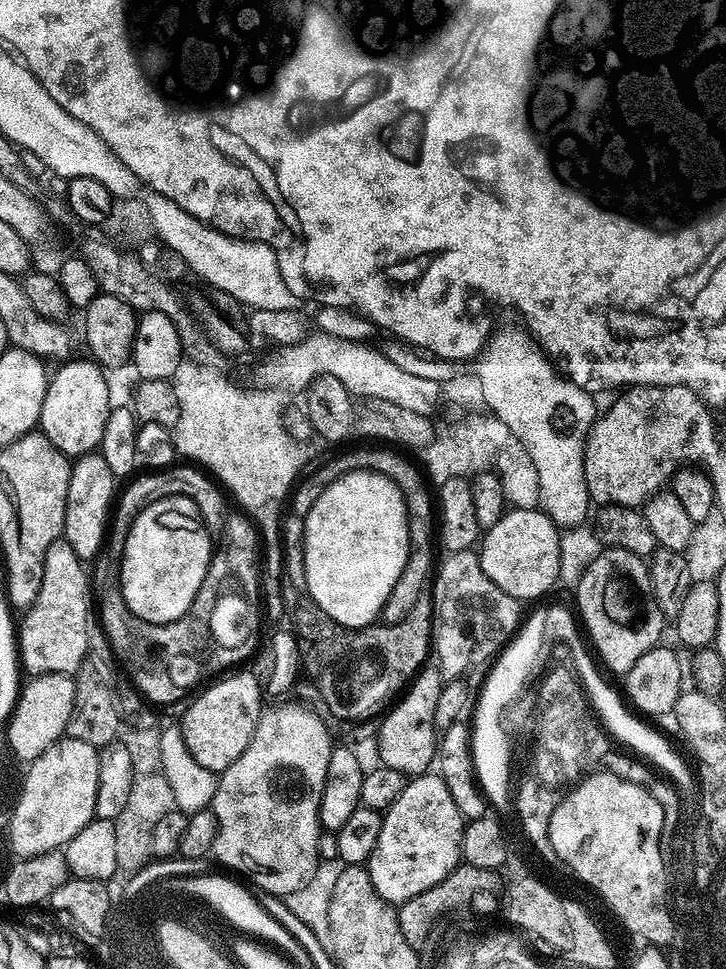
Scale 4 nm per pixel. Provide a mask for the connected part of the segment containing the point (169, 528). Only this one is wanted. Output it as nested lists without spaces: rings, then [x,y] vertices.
[[[174,496],[162,498],[154,502],[138,514],[129,528],[125,540],[125,548],[120,560],[118,573],[119,590],[125,598],[126,606],[146,622],[169,624],[182,618],[190,610],[198,590],[202,586],[202,578],[206,578],[206,570],[212,557],[212,538],[208,529],[200,521],[198,506],[190,497]]]

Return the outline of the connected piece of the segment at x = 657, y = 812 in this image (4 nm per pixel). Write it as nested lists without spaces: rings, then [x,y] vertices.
[[[603,770],[593,771],[584,777],[562,798],[549,822],[550,844],[557,852],[561,865],[568,867],[584,884],[589,884],[604,899],[604,904],[617,916],[621,929],[632,928],[641,932],[641,941],[653,946],[672,935],[672,927],[663,905],[663,872],[656,850],[656,832],[660,830],[662,808],[642,786],[626,782]]]

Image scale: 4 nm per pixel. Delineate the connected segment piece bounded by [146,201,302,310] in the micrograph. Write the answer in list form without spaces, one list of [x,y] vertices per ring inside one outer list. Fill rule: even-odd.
[[[172,201],[168,204],[146,204],[146,216],[149,225],[157,233],[154,233],[157,239],[167,249],[179,254],[187,269],[208,282],[210,288],[224,290],[241,305],[253,309],[301,309],[301,300],[286,286],[285,279],[282,278],[277,256],[264,243],[239,240],[219,232]]]

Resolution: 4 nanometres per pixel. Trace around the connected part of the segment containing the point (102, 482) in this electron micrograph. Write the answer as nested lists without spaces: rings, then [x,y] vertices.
[[[99,454],[79,457],[72,464],[70,486],[66,490],[66,518],[64,519],[63,540],[70,542],[74,554],[85,562],[91,562],[105,547],[109,535],[110,517],[114,511],[114,501],[118,496],[117,476],[106,466],[106,458]]]

